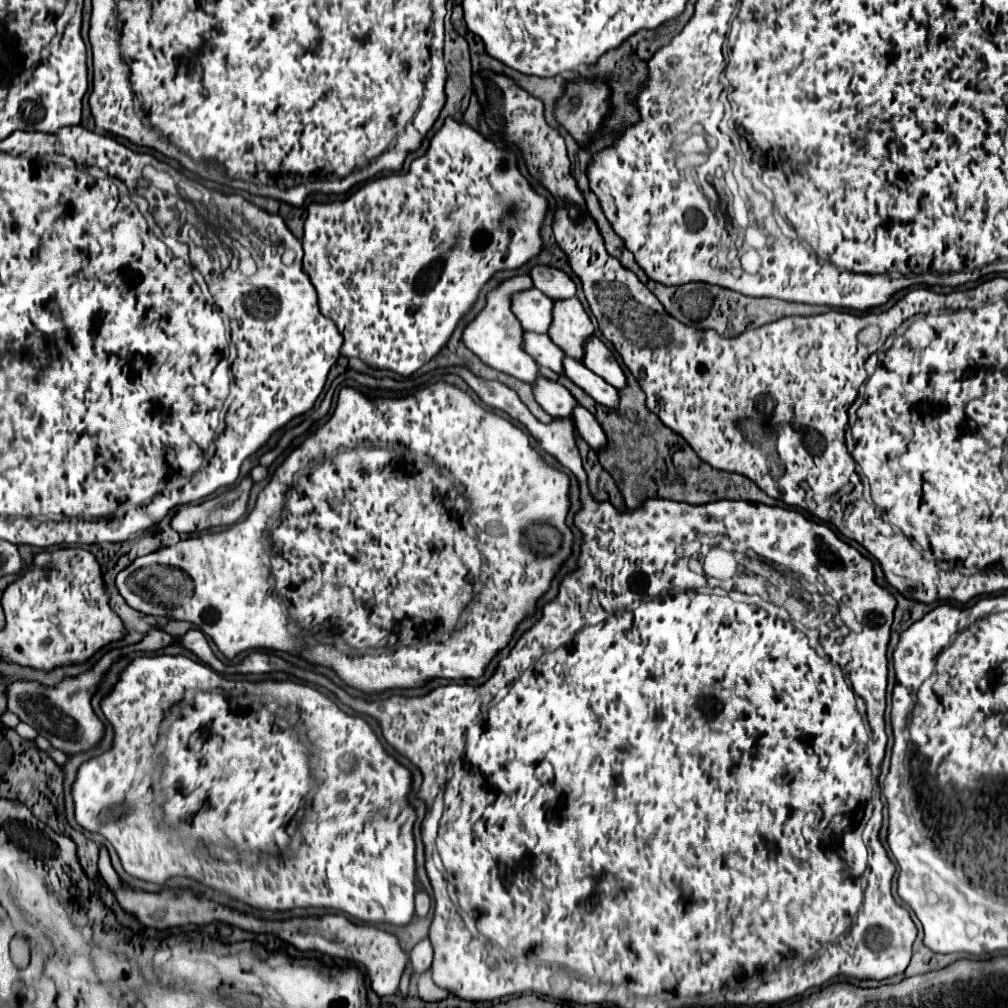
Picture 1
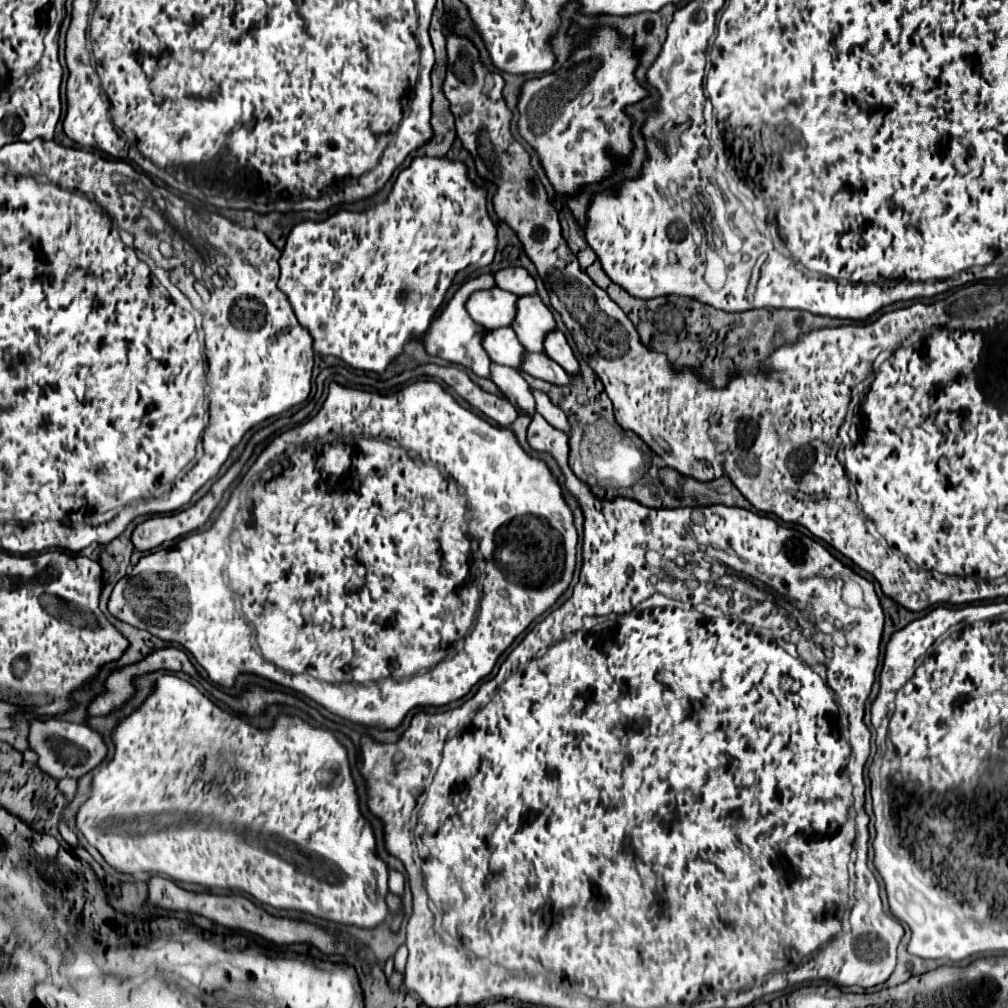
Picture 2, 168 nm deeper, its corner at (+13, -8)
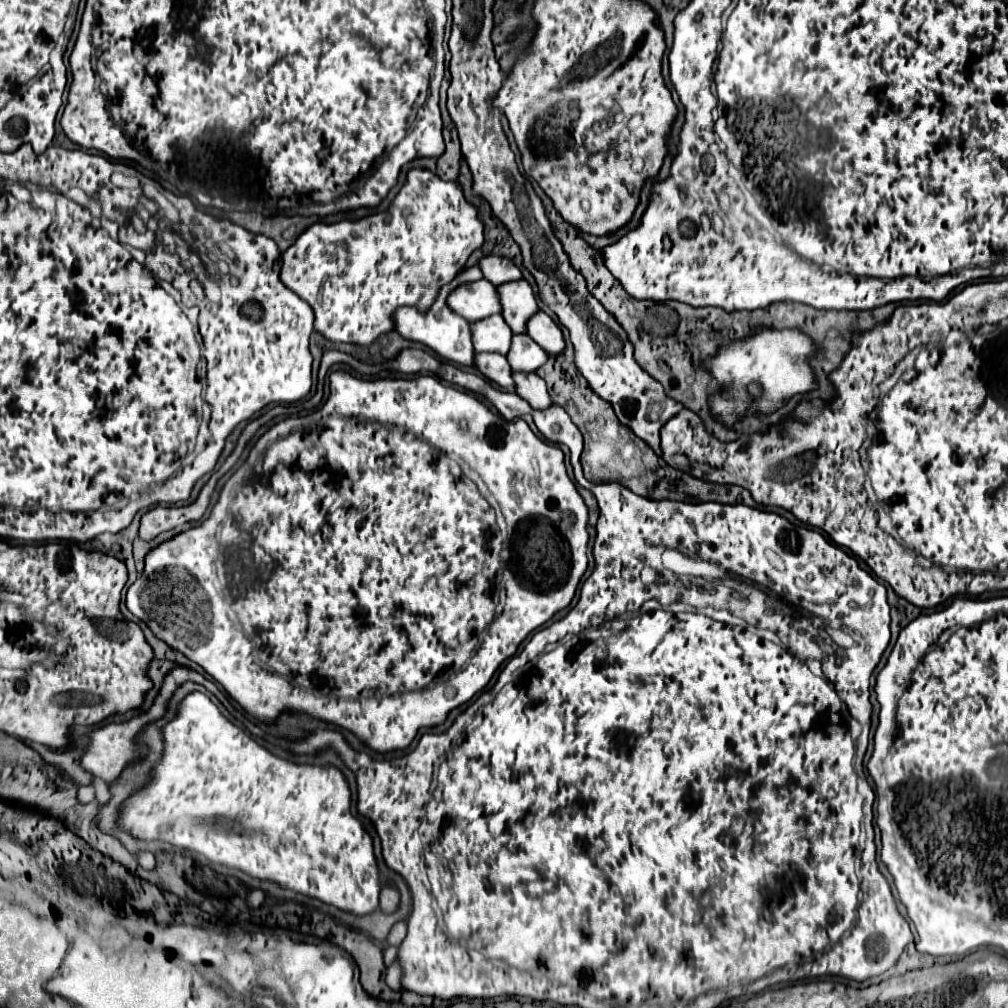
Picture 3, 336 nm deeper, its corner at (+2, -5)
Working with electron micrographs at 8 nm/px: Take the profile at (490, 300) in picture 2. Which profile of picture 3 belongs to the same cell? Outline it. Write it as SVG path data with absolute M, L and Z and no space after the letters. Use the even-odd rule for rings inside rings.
M488 280L460 284L456 292L450 292L448 306L452 312L458 312L458 316L466 318L468 322L476 322L500 312L496 286Z

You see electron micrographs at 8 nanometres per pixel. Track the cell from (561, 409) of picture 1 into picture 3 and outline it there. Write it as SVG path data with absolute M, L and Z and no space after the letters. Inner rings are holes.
M484 352L484 354L476 354L474 356L474 366L478 368L478 372L482 376L486 376L488 380L496 382L498 386L512 390L514 388L514 380L512 380L512 368L506 360L506 356L502 354L492 354L492 352Z

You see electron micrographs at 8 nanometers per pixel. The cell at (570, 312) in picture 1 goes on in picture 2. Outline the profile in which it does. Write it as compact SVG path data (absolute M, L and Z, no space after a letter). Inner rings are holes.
M525 295L517 301L517 317L511 325L527 351L545 353L543 339L557 329L553 311L539 295Z

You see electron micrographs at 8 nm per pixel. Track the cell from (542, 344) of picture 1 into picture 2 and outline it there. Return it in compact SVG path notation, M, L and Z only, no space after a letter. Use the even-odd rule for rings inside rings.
M511 327L487 331L487 335L483 337L483 347L489 353L491 361L515 369L523 365L523 355L527 353L519 339L515 339L515 331Z

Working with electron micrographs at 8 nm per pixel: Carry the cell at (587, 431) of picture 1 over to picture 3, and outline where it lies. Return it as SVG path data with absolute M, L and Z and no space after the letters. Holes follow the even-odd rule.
M514 372L514 392L538 410L544 410L552 404L546 390L546 382L534 372Z

